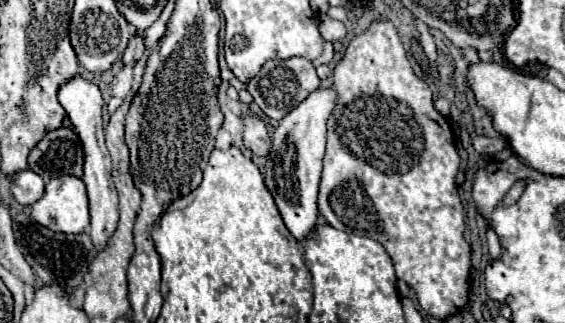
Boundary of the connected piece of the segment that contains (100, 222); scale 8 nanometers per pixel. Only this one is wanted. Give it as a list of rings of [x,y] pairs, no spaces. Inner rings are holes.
[[[76,76],[72,80],[68,80],[60,90],[58,90],[58,100],[62,104],[62,108],[66,110],[72,128],[78,132],[82,144],[84,144],[84,154],[86,154],[86,162],[84,162],[84,184],[88,188],[88,198],[90,198],[90,216],[92,216],[92,228],[90,228],[90,236],[92,236],[92,244],[96,252],[106,250],[108,240],[112,238],[112,234],[116,232],[116,224],[118,224],[118,194],[112,182],[112,164],[110,164],[110,154],[106,150],[104,144],[104,122],[102,122],[102,94],[98,90],[96,84],[84,80],[82,76]]]

